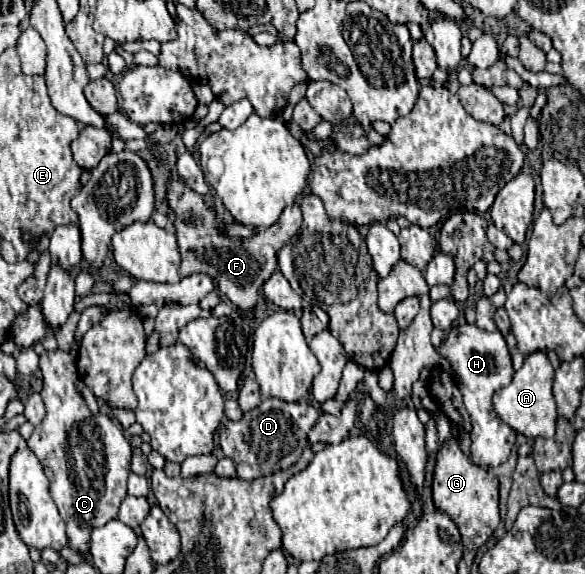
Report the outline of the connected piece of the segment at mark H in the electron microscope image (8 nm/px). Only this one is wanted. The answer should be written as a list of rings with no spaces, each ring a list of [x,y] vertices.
[[[461,324],[457,328],[451,328],[443,344],[439,346],[439,354],[445,356],[459,378],[459,390],[463,394],[463,404],[471,416],[471,460],[477,466],[489,468],[499,466],[507,460],[517,432],[499,420],[499,416],[493,412],[493,392],[507,386],[515,374],[511,352],[507,348],[507,342],[499,330],[485,332],[479,330],[473,324]]]

